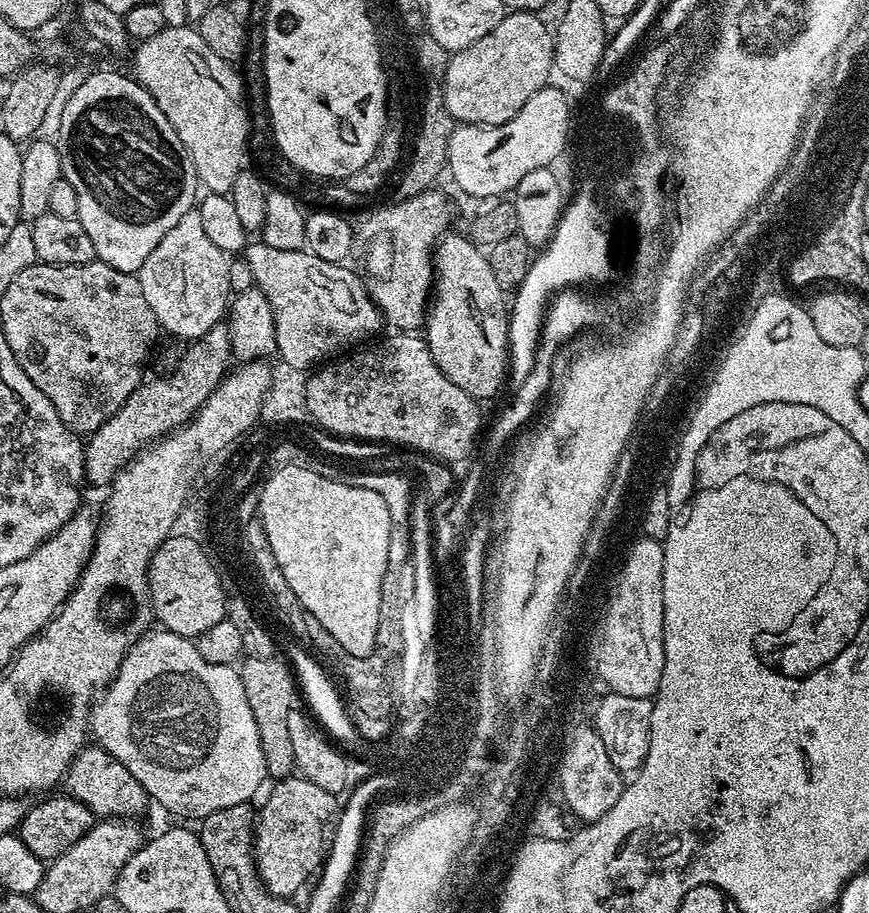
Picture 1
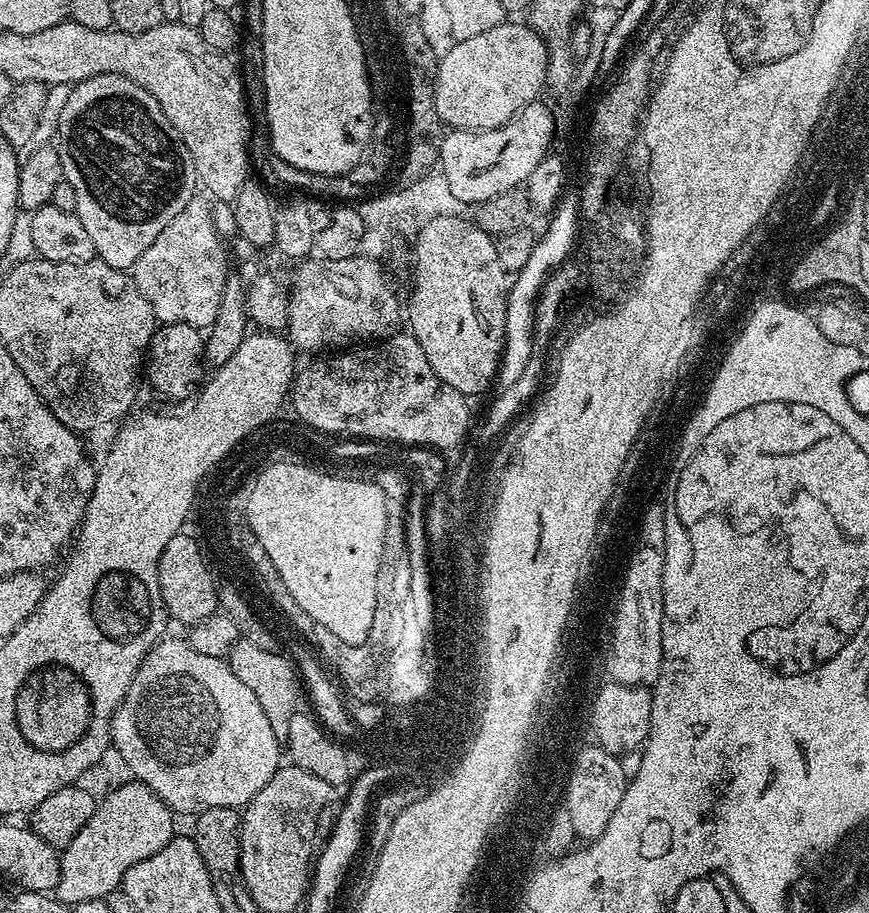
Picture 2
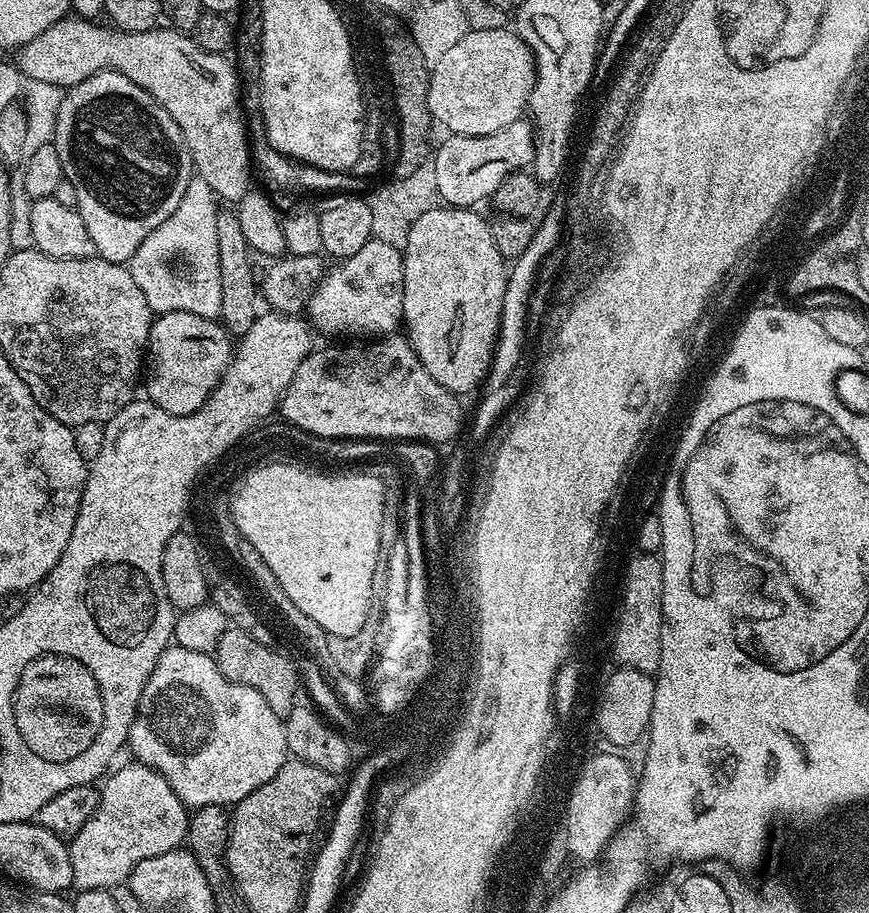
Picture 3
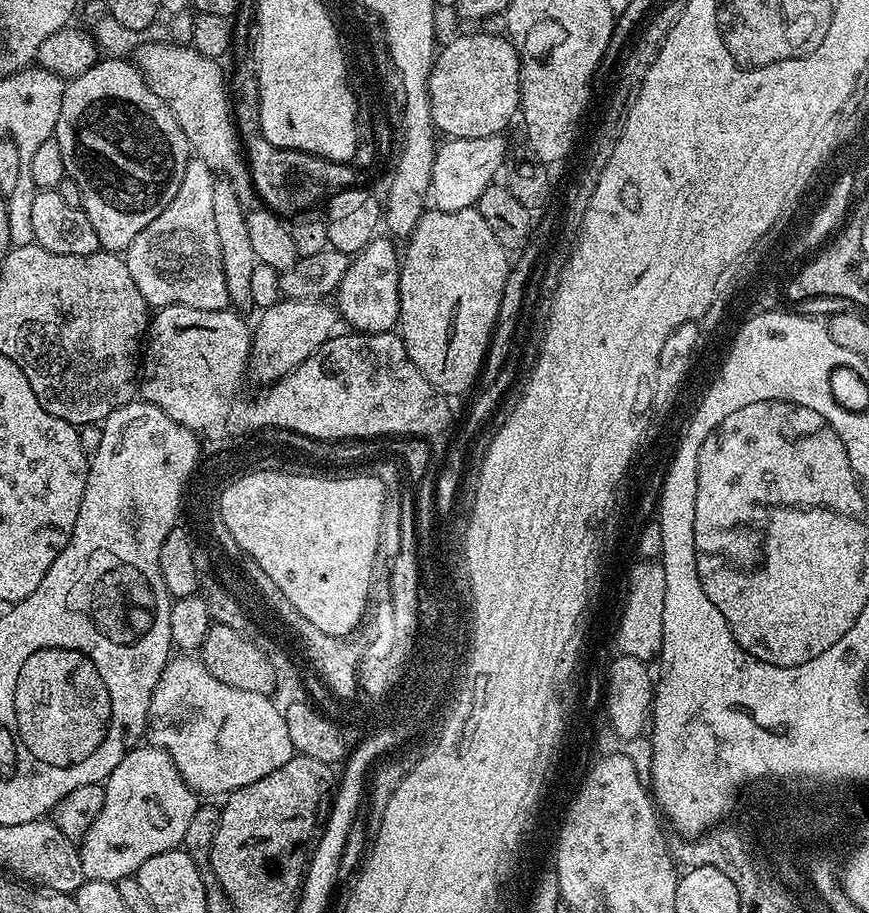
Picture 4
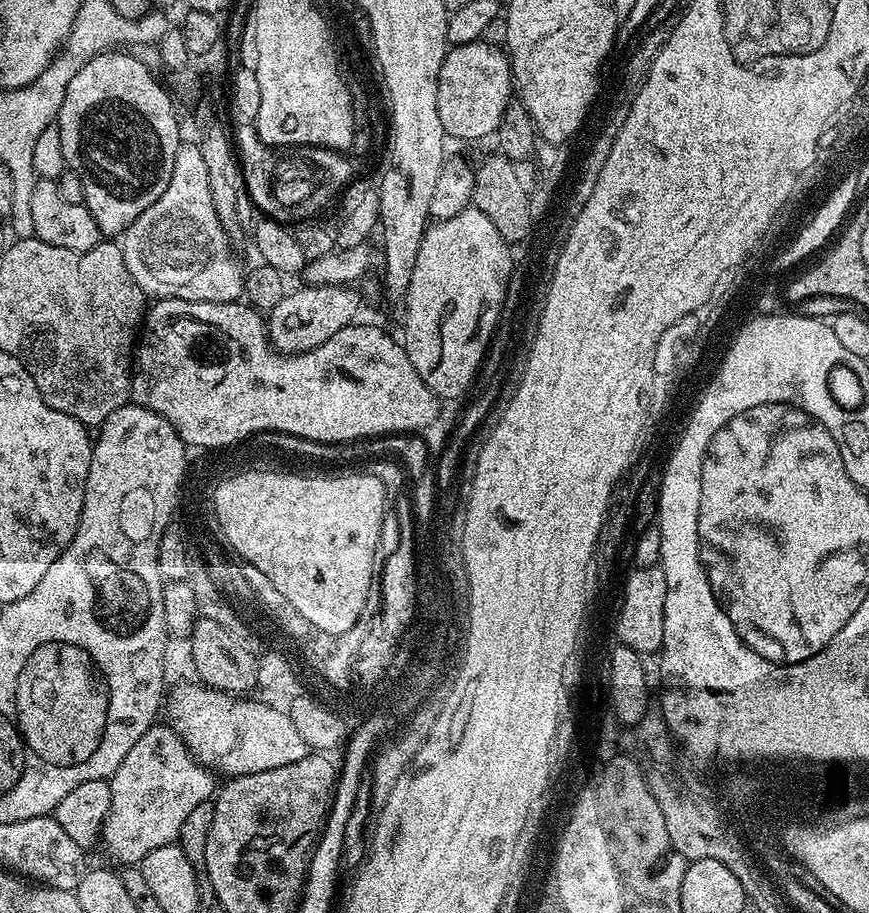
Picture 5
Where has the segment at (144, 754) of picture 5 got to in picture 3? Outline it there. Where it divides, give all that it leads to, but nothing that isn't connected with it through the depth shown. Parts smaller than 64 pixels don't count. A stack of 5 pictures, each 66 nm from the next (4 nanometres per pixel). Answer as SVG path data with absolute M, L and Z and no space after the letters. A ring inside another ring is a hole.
M131 763L116 773L113 771L103 781L94 814L68 844L70 866L74 870L72 883L79 891L117 888L127 881L138 862L158 858L158 854L166 854L185 843L189 809L170 790L170 782L162 774L145 764Z

